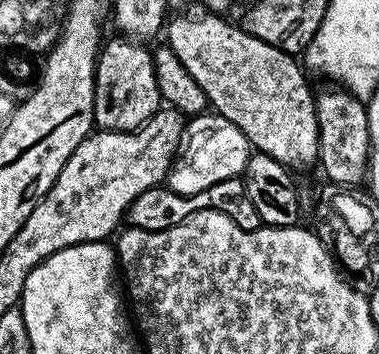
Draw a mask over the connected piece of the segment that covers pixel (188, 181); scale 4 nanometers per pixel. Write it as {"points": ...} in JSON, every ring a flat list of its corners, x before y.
{"points":[[216,112,190,117,181,132,181,145,169,167,168,189,176,194,198,194,228,178,241,178,249,162,251,147,247,136,230,120]]}

